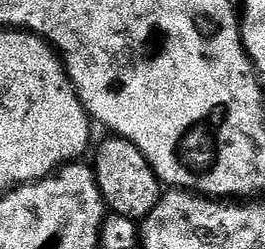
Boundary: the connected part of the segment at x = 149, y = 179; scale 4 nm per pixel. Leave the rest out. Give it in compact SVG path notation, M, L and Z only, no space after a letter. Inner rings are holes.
M107 136L95 154L93 169L95 183L99 185L99 194L103 197L103 205L112 215L141 220L160 200L159 177L153 172L149 160L145 160L145 156L141 156L141 152L129 140Z

